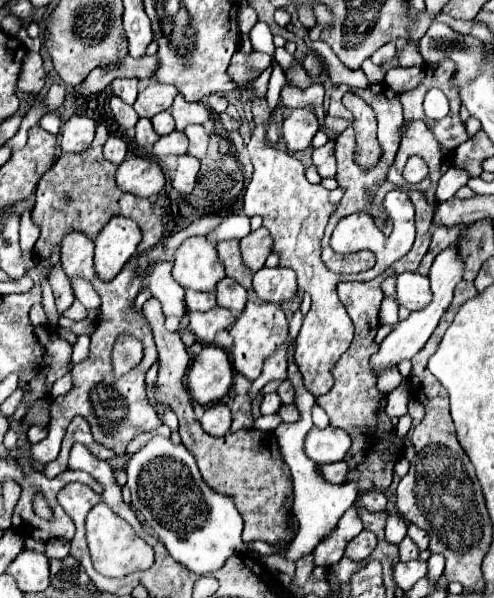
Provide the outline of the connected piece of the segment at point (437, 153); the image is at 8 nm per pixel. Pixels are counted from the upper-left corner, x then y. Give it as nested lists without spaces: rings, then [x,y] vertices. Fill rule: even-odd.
[[[410,121],[410,123],[406,123],[406,127],[402,131],[402,143],[400,143],[396,161],[392,163],[392,167],[386,173],[386,179],[390,183],[394,183],[394,185],[404,185],[406,189],[424,191],[428,201],[430,201],[430,205],[436,205],[434,193],[436,193],[438,179],[450,167],[446,159],[450,159],[450,151],[442,149],[442,145],[436,141],[436,137],[424,125],[424,121]],[[412,155],[422,157],[426,161],[426,165],[428,165],[428,177],[422,183],[418,183],[416,187],[410,187],[410,183],[406,183],[402,179],[402,169],[404,169],[406,161]]]

